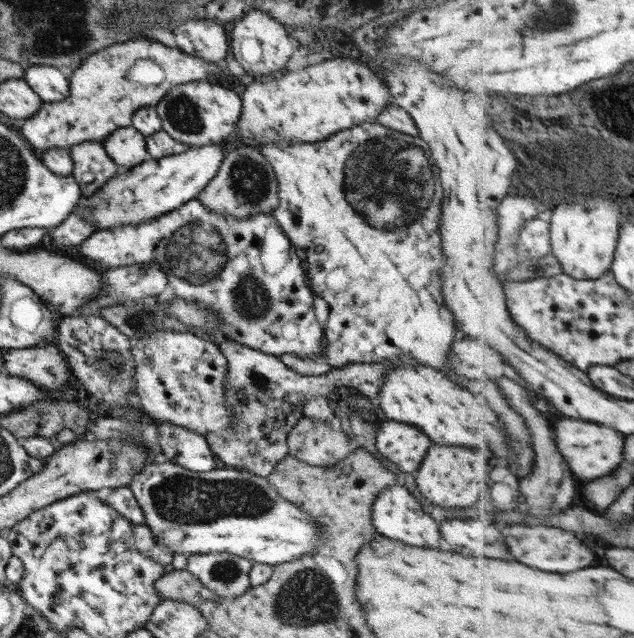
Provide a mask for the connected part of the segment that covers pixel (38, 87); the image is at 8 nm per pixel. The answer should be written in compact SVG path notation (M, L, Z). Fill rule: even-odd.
M24 66L24 82L43 102L64 100L69 93L69 80L53 66Z

